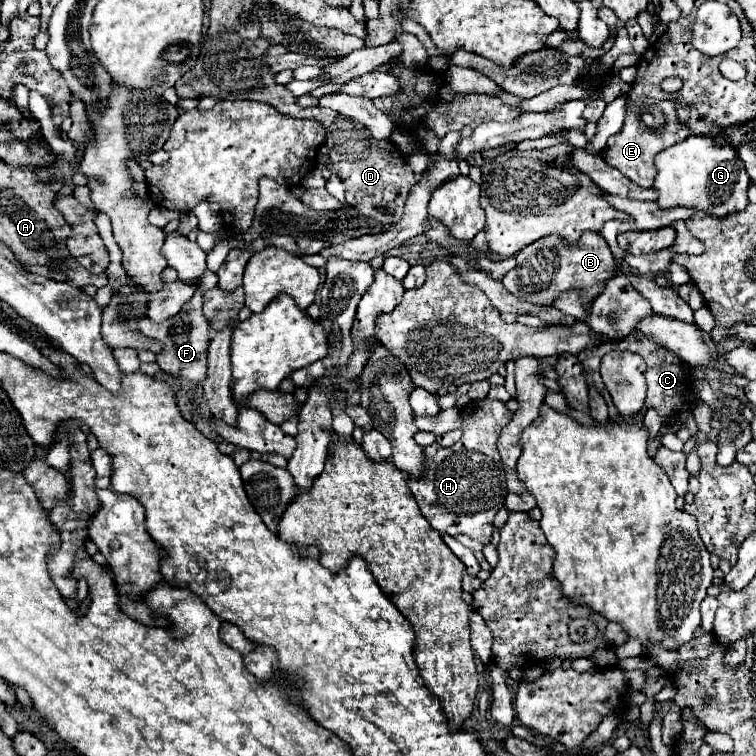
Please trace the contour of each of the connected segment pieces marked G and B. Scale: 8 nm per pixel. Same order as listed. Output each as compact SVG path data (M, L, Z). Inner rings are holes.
M689 136L687 140L659 152L655 156L655 166L657 178L653 188L659 194L659 208L689 206L701 208L701 212L707 212L709 216L725 218L747 206L747 186L751 180L743 162L729 144L717 144L705 136Z
M585 232L585 236L581 236L581 240L577 244L563 244L565 240L557 234L549 234L543 236L541 240L525 246L519 254L517 254L517 266L507 272L503 276L503 286L515 294L521 300L527 300L531 304L551 304L563 290L583 290L585 292L585 300L595 298L609 282L609 278L613 278L617 274L617 262L609 250L609 246L605 244L603 236L597 232ZM539 256L559 256L559 264L549 264L549 262L539 262L535 258Z

